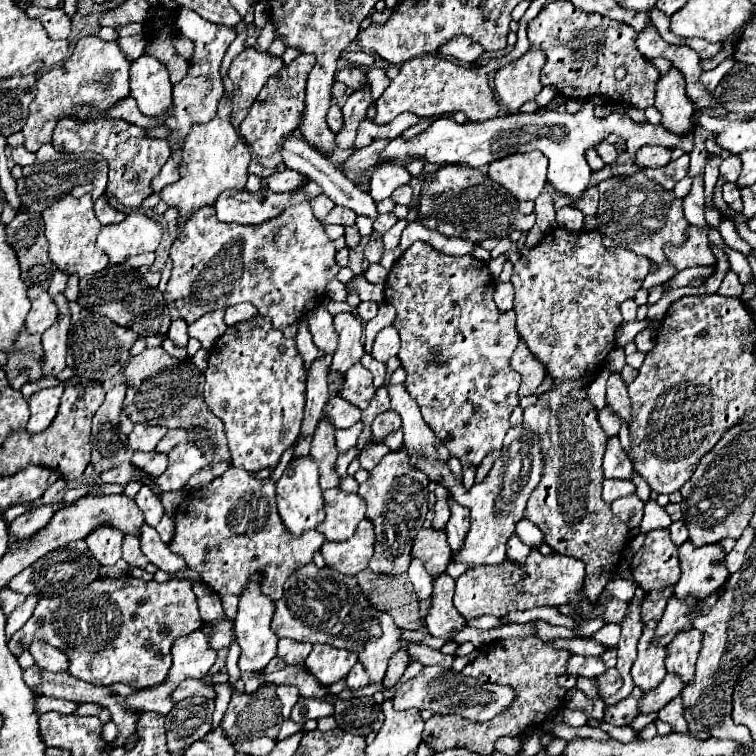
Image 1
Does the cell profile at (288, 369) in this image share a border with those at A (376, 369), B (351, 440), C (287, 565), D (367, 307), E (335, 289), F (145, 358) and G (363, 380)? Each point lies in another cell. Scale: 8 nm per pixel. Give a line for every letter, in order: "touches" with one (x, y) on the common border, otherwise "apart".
A: apart
B: apart
C: touches (241, 468)
D: apart
E: apart
F: touches (216, 416)
G: apart

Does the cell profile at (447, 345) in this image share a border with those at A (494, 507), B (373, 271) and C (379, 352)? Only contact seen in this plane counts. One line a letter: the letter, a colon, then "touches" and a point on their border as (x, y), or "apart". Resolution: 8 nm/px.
A: touches (504, 436)
B: touches (387, 277)
C: touches (399, 338)

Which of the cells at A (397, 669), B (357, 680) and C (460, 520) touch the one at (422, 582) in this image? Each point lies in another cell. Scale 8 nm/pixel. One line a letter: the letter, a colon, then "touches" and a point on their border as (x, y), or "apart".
A: apart
B: apart
C: apart

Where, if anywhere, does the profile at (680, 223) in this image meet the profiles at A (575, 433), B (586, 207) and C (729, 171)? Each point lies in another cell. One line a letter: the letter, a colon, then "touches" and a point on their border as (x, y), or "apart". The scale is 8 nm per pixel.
A: touches (622, 247)
B: touches (598, 200)
C: apart

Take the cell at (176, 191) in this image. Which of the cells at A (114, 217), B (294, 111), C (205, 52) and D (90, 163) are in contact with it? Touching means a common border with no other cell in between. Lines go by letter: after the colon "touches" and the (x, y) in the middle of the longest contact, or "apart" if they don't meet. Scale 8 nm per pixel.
A: apart
B: touches (244, 142)
C: touches (185, 139)
D: apart

